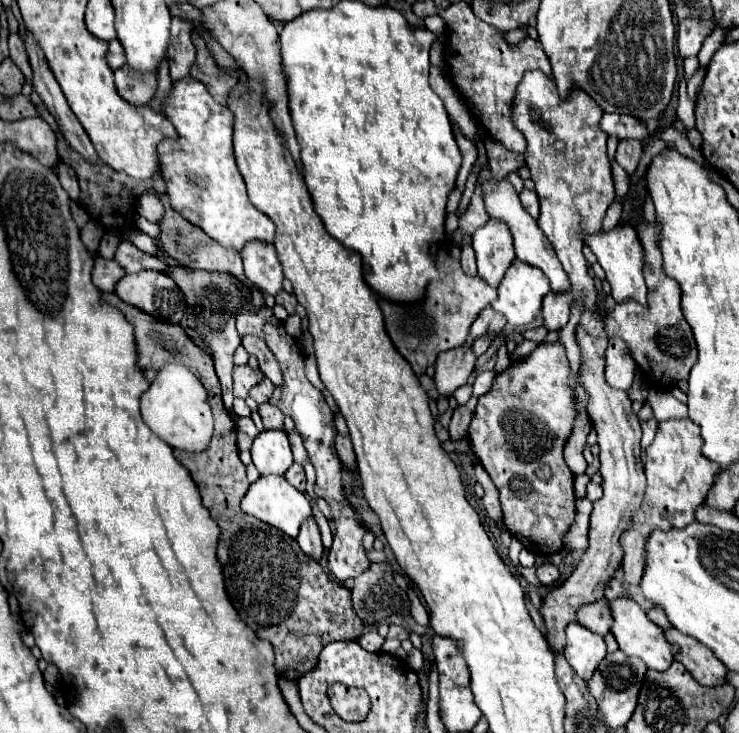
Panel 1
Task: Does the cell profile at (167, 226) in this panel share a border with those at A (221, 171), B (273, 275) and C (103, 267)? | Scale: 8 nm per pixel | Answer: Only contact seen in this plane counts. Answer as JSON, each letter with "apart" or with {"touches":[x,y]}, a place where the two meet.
{"A":{"touches":[198,227]},"B":{"touches":[244,272]},"C":"apart"}

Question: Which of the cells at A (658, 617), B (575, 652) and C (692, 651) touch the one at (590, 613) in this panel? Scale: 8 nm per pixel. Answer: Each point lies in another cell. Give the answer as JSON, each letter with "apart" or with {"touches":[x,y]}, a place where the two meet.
{"A":"apart","B":{"touches":[590,629]},"C":"apart"}

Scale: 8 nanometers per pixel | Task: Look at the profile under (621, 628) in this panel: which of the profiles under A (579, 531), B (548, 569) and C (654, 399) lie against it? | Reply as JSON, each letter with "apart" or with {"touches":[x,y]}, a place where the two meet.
{"A":"apart","B":"apart","C":"apart"}

